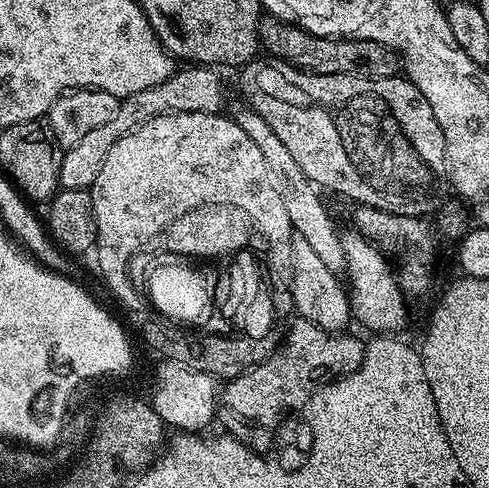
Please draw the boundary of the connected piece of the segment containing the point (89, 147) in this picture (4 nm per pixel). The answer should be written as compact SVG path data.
M183 66L165 82L157 82L157 86L149 86L149 90L141 90L137 94L122 97L119 112L105 122L105 126L97 126L90 134L85 134L77 146L66 149L61 162L59 175L60 189L88 190L97 178L97 170L101 170L101 162L105 162L105 154L113 150L113 142L117 142L134 128L139 128L147 120L163 116L166 112L219 112L223 104L223 84L214 67Z

